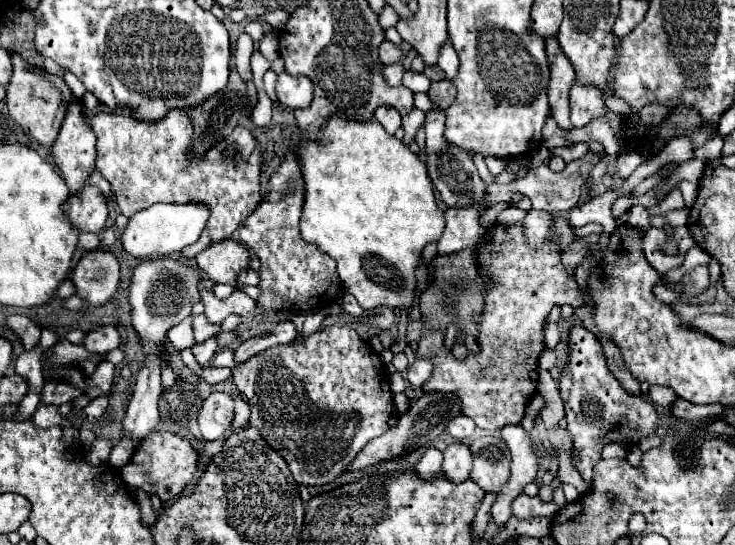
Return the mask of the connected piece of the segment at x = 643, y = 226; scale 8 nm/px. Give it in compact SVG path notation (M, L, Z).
M631 207L629 209L629 225L641 233L645 233L649 229L649 213L645 207Z

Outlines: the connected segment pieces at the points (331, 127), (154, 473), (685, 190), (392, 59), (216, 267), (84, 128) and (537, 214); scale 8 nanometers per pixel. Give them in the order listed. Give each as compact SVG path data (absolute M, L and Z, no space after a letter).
M331 117L327 127L325 127L325 135L319 143L301 139L299 159L301 159L303 177L305 177L305 189L307 189L305 207L303 207L303 215L301 215L301 235L303 235L303 239L317 243L329 257L333 257L337 261L337 273L339 273L339 279L341 279L345 291L355 295L355 299L359 301L359 305L363 309L375 309L375 307L381 307L381 305L391 307L391 309L409 309L413 305L413 293L415 293L415 285L417 285L415 269L419 267L421 253L423 253L427 243L437 243L441 239L443 229L445 229L445 217L443 217L443 211L439 209L439 205L435 201L433 185L427 177L427 167L421 163L417 153L409 151L409 147L405 143L401 143L397 137L387 135L379 121L359 123L359 121L347 121L347 119Z
M153 431L149 437L145 437L145 441L141 441L131 461L121 469L121 475L129 487L143 489L149 495L156 494L165 503L179 495L186 483L192 480L197 469L197 459L199 455L187 437L171 431Z
M681 181L679 183L679 191L683 193L683 199L687 203L687 207L691 207L697 199L697 185L695 183L689 183L689 181Z
M383 41L381 47L379 47L379 57L385 65L393 65L393 63L399 63L401 57L403 57L403 51L399 45L393 45L391 41Z
M227 239L217 245L209 245L197 255L197 267L203 271L207 279L213 283L225 283L231 287L239 287L237 279L243 269L249 269L251 253L249 249L235 241Z
M75 95L69 101L69 109L65 113L65 121L61 123L57 141L53 143L51 149L53 149L55 165L59 167L63 179L67 181L67 187L71 191L79 191L85 185L89 173L95 169L95 133L93 133L89 121L85 119L83 103Z
M531 209L525 217L525 235L529 239L529 245L541 245L545 235L549 233L553 221L551 221L551 215L545 213L545 211L535 211Z

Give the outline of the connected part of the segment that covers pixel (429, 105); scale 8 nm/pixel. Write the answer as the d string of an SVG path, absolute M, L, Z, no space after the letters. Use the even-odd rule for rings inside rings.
M426 93L414 94L414 106L424 113L438 108L438 106L430 100L429 96Z

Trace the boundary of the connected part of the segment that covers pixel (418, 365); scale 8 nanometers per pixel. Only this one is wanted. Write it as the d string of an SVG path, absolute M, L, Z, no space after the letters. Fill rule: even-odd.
M417 359L409 369L407 369L407 381L419 389L427 379L429 375L433 373L433 361L431 359Z

